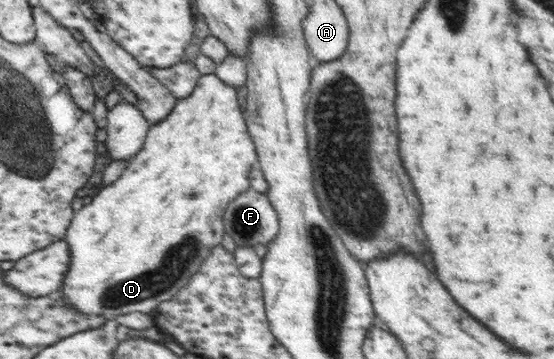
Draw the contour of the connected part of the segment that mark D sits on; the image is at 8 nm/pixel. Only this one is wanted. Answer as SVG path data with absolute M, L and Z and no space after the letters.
M214 73L202 75L196 83L196 89L192 94L188 98L177 99L172 112L162 122L150 125L142 148L130 158L128 166L119 171L118 177L110 184L104 185L102 190L93 196L90 204L85 204L74 212L74 218L72 218L64 238L68 243L71 257L68 270L63 278L64 286L60 292L62 295L66 295L64 301L78 313L106 317L107 320L134 312L153 314L158 305L170 300L178 293L178 290L190 282L190 277L198 272L199 266L205 261L205 258L210 256L216 246L220 246L225 233L223 214L226 207L242 191L250 188L249 172L252 167L258 166L259 160L243 112L240 111L238 105L236 89L226 85Z

